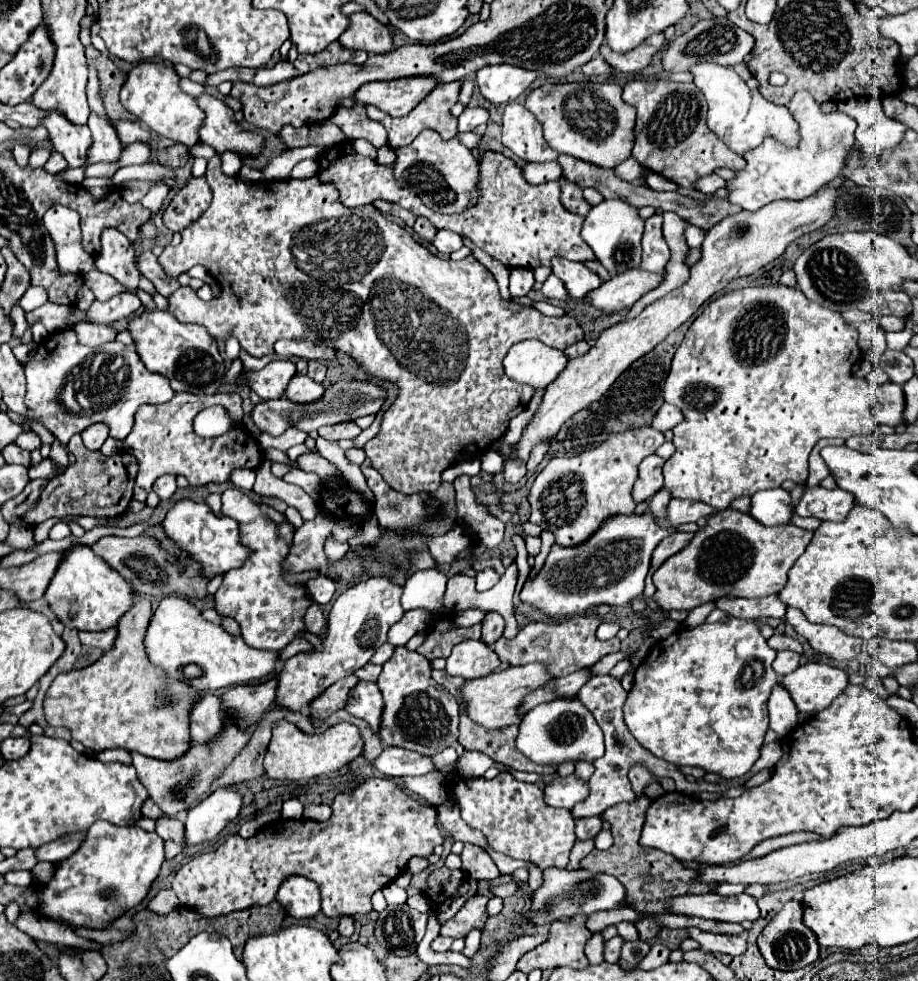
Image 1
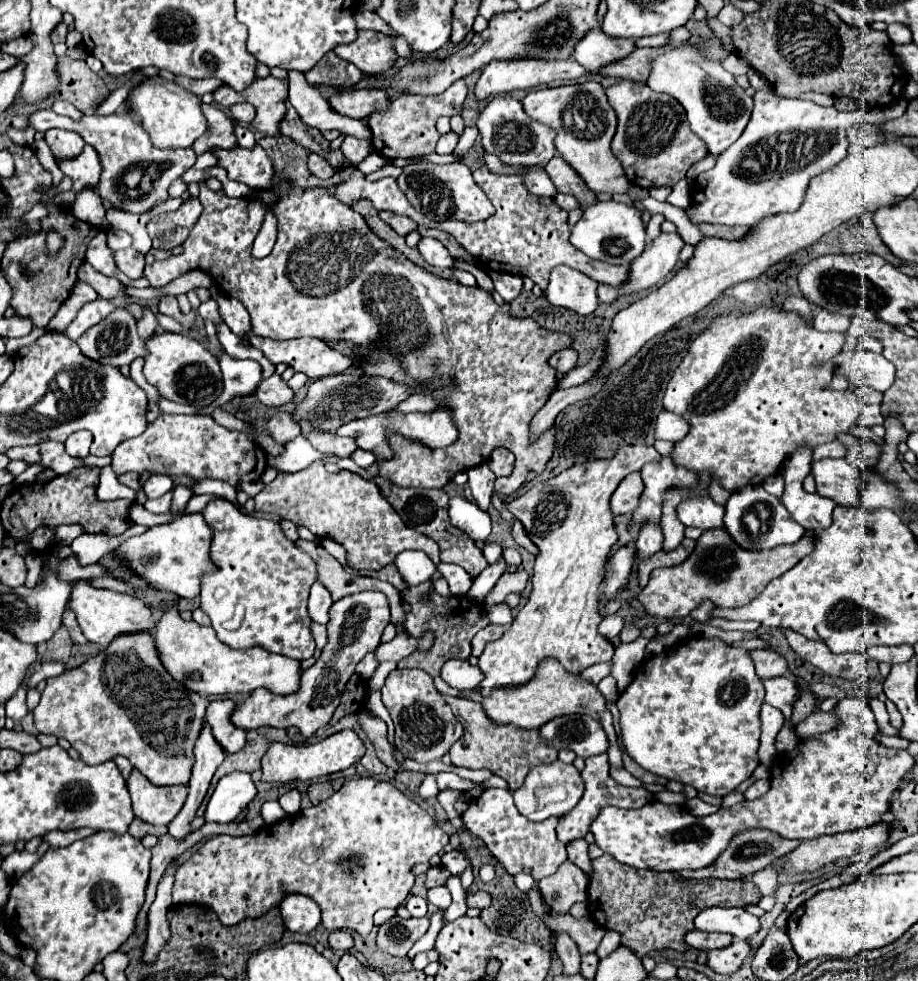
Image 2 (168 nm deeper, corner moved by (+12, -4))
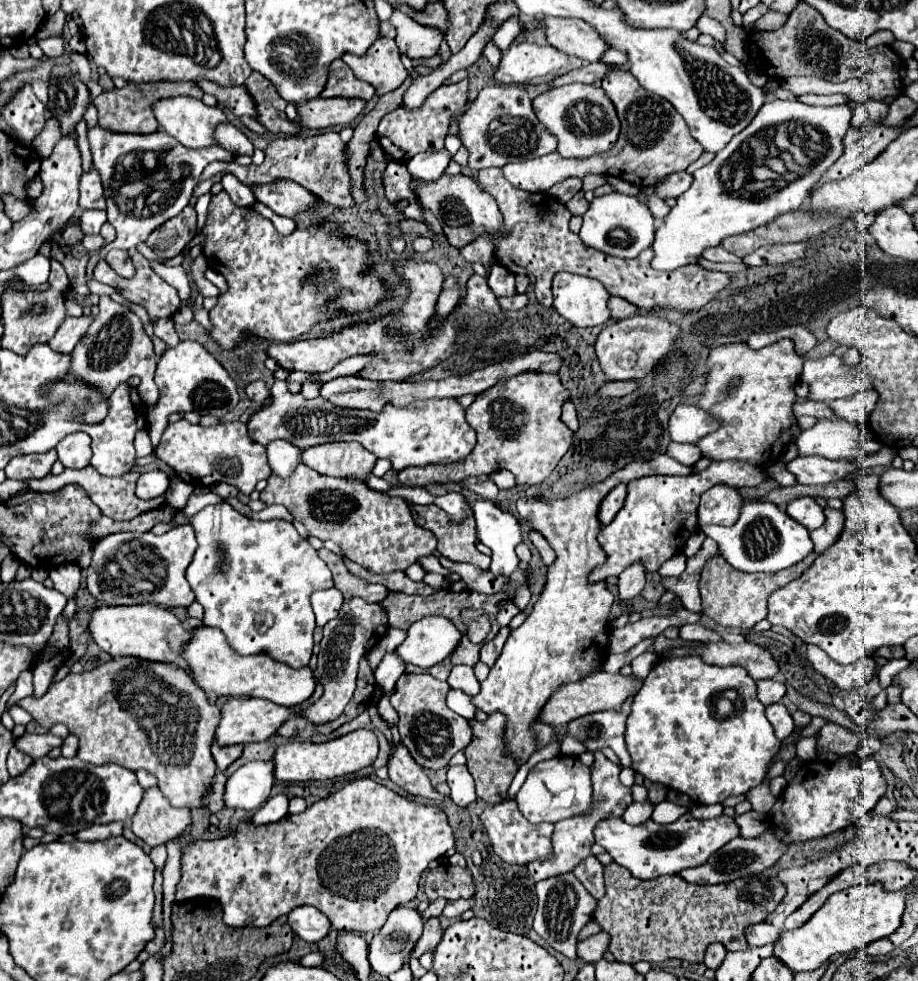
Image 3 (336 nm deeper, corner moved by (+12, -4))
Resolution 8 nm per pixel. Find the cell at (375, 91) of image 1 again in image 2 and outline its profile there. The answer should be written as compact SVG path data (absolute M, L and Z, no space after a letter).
M370 87L332 93L332 95L326 95L326 99L336 113L352 119L364 119L390 105L384 89L370 89Z

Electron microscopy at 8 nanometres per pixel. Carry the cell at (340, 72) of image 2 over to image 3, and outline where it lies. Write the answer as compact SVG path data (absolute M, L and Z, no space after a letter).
M334 59L330 63L328 83L326 83L324 91L320 93L320 97L362 97L362 99L370 101L372 95L374 95L372 87L368 87L368 83L356 79L352 75L352 69L342 59Z

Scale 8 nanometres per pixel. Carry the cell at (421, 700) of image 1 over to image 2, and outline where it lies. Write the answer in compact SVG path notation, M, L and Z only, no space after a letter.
M394 669L384 687L382 703L390 711L396 725L396 749L418 763L428 763L444 757L450 747L464 735L462 723L454 717L444 697L436 691L432 677L420 669Z

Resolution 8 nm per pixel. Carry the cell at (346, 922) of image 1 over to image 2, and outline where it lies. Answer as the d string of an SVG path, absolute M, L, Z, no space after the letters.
M334 931L334 933L330 933L328 945L334 951L350 951L354 947L354 939L352 939L352 935L348 931Z

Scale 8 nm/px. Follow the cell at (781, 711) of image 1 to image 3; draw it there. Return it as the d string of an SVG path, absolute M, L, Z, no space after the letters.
M776 703L776 705L768 705L766 707L766 717L768 721L772 723L774 727L774 735L776 739L786 739L792 731L794 731L794 721L788 713L788 709L782 705L782 703Z

